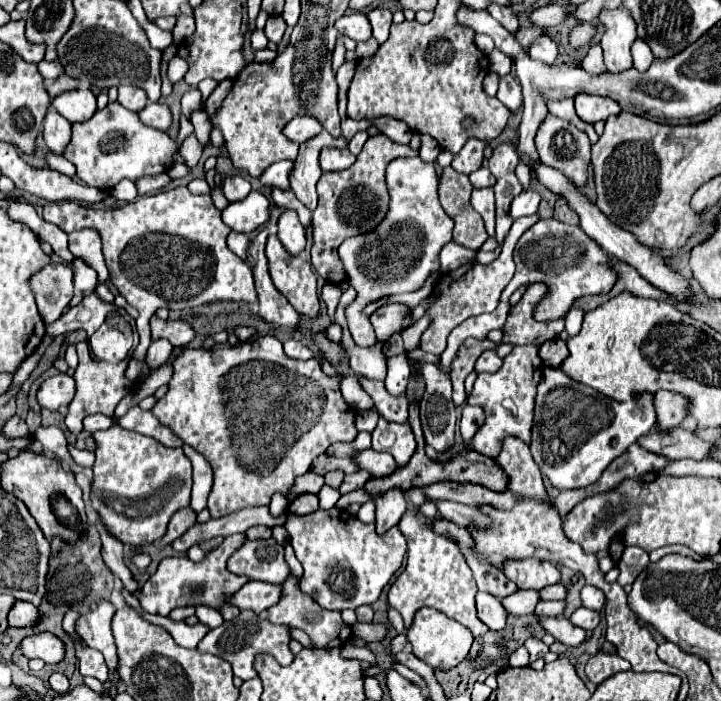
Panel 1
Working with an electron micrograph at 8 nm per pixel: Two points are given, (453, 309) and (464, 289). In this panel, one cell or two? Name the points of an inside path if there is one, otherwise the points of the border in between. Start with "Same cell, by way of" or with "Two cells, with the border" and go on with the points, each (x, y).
Same cell, by way of (460, 300)

